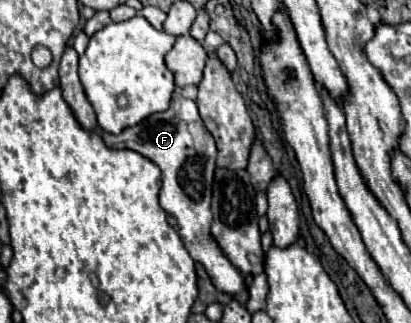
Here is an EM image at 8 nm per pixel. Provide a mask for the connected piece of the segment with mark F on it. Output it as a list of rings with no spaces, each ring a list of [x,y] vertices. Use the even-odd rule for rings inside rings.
[[[174,93],[172,103],[166,111],[154,113],[142,123],[124,129],[118,135],[102,133],[102,137],[108,147],[138,151],[160,167],[162,179],[164,179],[164,185],[160,187],[160,195],[158,195],[160,207],[178,221],[178,233],[184,241],[184,247],[188,249],[194,261],[204,265],[212,285],[218,291],[234,297],[240,305],[246,305],[248,287],[244,283],[244,275],[228,261],[228,257],[222,253],[220,245],[216,243],[210,231],[212,227],[210,201],[212,201],[212,183],[214,183],[214,171],[216,171],[216,143],[210,131],[206,129],[206,125],[202,123],[196,103],[192,99],[182,97],[180,93]],[[192,123],[196,123],[196,167],[194,167]]]

